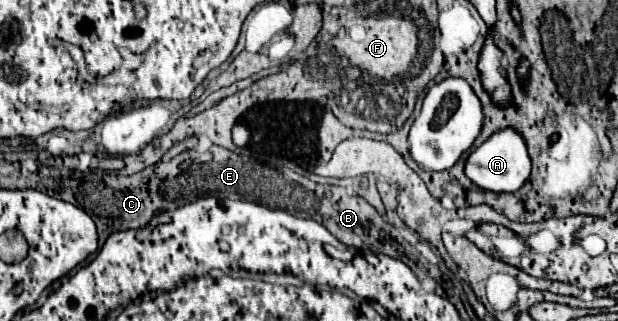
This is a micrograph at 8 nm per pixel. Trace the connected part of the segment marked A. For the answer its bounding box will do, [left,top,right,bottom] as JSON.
[465,128,531,192]

